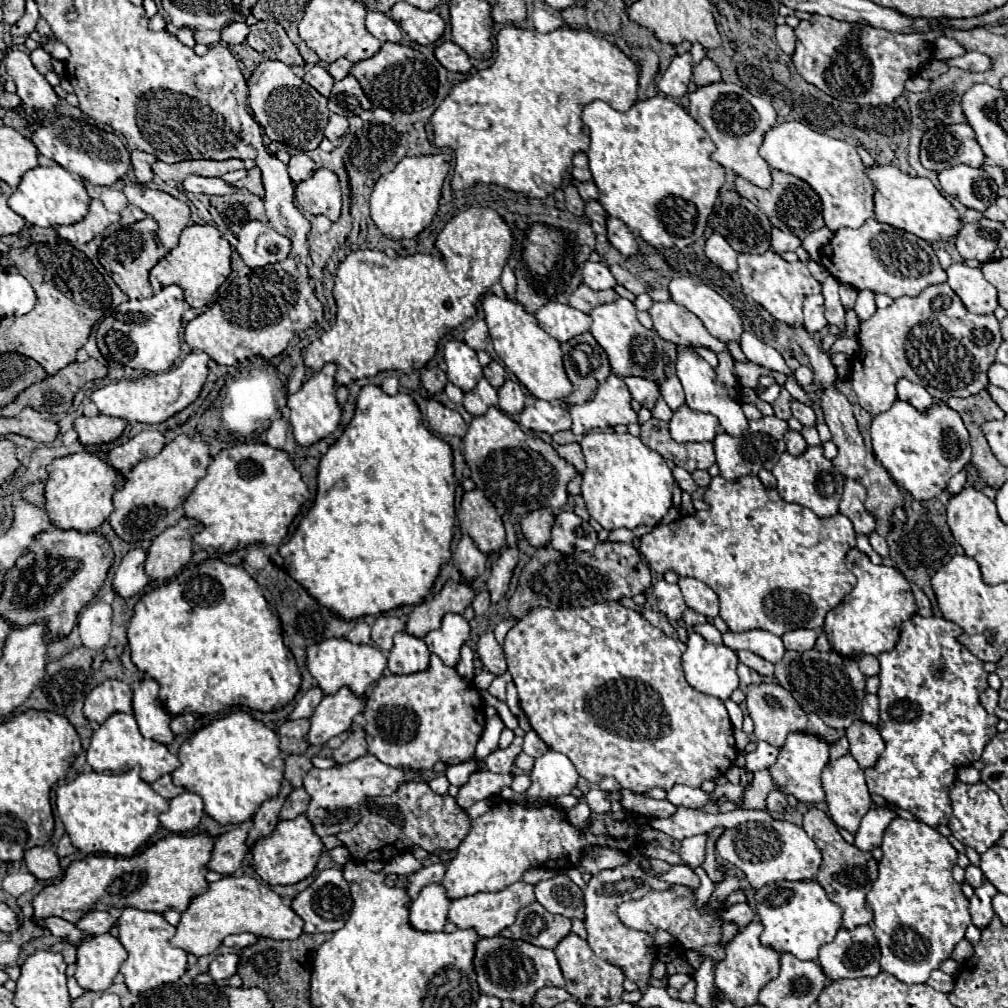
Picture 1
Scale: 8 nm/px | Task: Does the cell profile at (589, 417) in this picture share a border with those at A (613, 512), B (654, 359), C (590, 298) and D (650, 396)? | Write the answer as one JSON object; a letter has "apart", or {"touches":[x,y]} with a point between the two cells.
{"A":{"touches":[590,431]},"B":{"touches":[618,376]},"C":"apart","D":{"touches":[627,388]}}

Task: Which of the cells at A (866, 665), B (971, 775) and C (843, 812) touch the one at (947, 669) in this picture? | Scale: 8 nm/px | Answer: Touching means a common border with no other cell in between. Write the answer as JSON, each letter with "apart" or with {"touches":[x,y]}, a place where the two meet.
{"A":{"touches":[879,666]},"B":{"touches":[961,766]},"C":{"touches":[866,783]}}

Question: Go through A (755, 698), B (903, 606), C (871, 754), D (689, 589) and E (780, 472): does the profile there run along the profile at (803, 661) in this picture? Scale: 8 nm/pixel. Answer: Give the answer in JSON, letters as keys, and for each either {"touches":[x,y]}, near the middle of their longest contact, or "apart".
{"A":{"touches":[804,708]},"B":{"touches":[842,655]},"C":{"touches":[852,723]},"D":"apart","E":"apart"}

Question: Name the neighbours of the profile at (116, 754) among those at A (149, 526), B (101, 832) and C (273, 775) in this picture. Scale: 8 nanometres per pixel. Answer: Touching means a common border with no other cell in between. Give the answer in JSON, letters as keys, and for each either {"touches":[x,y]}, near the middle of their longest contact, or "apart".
{"A":"apart","B":{"touches":[120,772]},"C":{"touches":[178,761]}}

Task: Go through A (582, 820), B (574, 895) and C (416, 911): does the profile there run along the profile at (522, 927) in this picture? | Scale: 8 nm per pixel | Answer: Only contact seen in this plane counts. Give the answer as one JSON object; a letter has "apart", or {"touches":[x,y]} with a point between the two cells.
{"A":"apart","B":{"touches":[553,913]},"C":"apart"}

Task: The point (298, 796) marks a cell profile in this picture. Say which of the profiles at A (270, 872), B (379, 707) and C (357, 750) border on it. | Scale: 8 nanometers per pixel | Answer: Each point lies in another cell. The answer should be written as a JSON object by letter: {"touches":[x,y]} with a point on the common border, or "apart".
{"A":{"touches":[290,819]},"B":"apart","C":"apart"}

